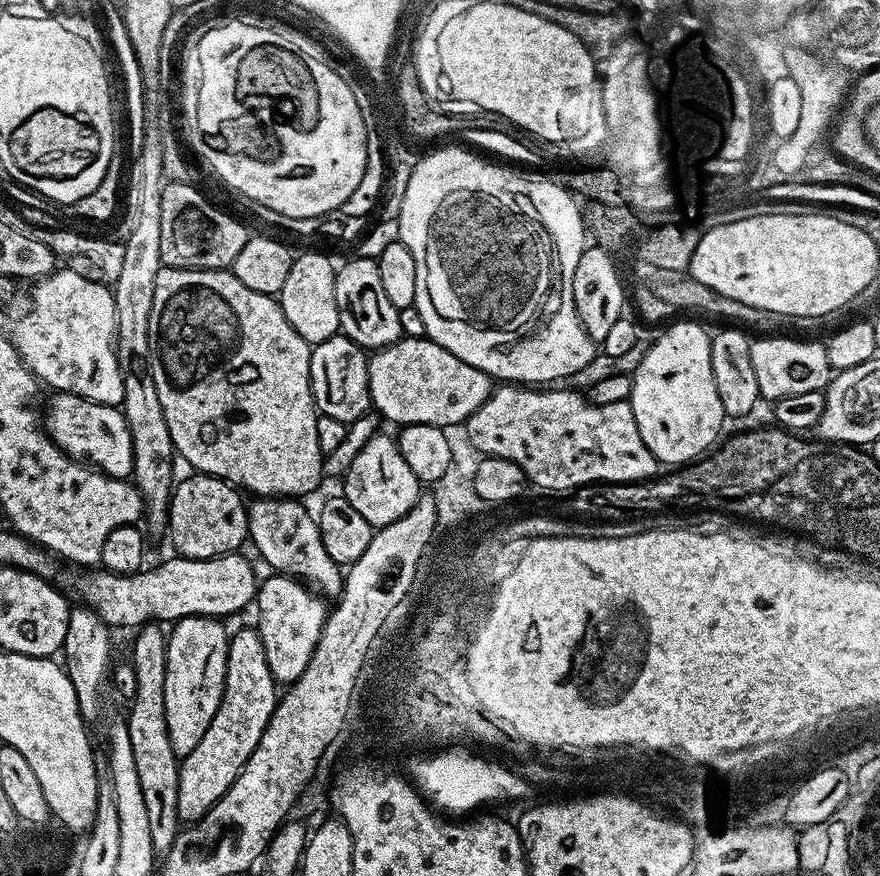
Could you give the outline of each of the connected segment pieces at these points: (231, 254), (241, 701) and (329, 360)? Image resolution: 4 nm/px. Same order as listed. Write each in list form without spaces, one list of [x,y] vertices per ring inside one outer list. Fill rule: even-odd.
[[[165,183],[162,190],[162,246],[160,262],[166,268],[189,268],[190,270],[228,270],[250,235],[228,212],[215,208],[198,189],[195,183]]]
[[[255,627],[233,631],[228,642],[222,702],[210,726],[206,726],[202,742],[198,742],[198,746],[194,746],[194,750],[190,750],[190,754],[180,760],[178,814],[181,821],[195,822],[202,819],[223,798],[234,778],[238,778],[246,766],[250,754],[254,754],[274,714],[277,699],[278,685],[270,674],[259,631]]]
[[[337,334],[326,342],[311,345],[310,382],[317,413],[338,418],[338,422],[350,425],[372,408],[370,382],[368,381],[369,353],[354,343],[350,337]]]

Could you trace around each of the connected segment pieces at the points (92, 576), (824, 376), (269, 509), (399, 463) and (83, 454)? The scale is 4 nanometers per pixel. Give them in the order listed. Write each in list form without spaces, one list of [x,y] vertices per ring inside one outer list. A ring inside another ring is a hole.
[[[235,551],[199,560],[172,554],[149,572],[141,570],[128,576],[107,570],[80,570],[72,580],[72,588],[112,630],[136,630],[149,622],[175,622],[187,616],[225,618],[242,611],[247,604],[249,607],[256,599],[256,572],[251,562],[240,555]]]
[[[780,334],[752,340],[750,362],[754,362],[754,378],[758,378],[758,390],[765,401],[777,402],[788,395],[806,394],[807,391],[821,391],[828,387],[830,365],[827,347],[823,343],[811,344],[808,340],[811,339],[785,338]]]
[[[278,496],[256,498],[251,502],[253,504],[247,505],[248,540],[256,547],[257,554],[272,567],[271,571],[293,577],[325,597],[339,597],[344,589],[345,573],[341,565],[336,564],[330,554],[326,554],[317,517],[308,513],[304,502]]]
[[[383,434],[372,436],[370,442],[362,446],[358,458],[354,458],[343,480],[342,494],[350,506],[354,506],[354,510],[358,510],[358,514],[362,514],[362,518],[374,526],[401,520],[422,495],[421,481],[416,479],[414,470],[406,466],[406,458],[402,458],[399,443]]]
[[[56,392],[53,397],[48,404],[48,413],[45,411],[42,416],[42,423],[52,441],[71,460],[87,464],[116,480],[128,480],[134,466],[134,450],[123,411],[117,405],[99,404],[69,392]]]

